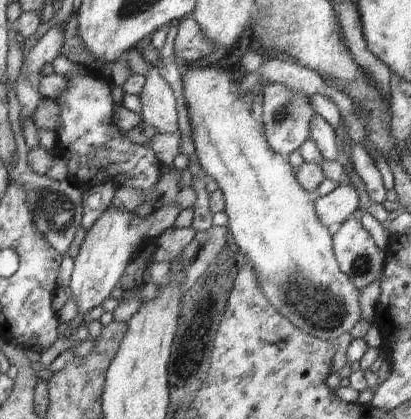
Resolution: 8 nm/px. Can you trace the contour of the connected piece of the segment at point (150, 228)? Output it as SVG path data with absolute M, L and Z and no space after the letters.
M110 205L99 215L94 225L86 230L78 255L74 258L68 289L71 290L79 306L78 320L83 316L81 313L87 313L107 300L111 291L117 286L119 278L123 276L123 271L132 256L137 252L139 244L151 236L157 238L166 233L165 230L172 228L180 211L178 207L162 207L153 210L146 217L140 217L137 213Z

